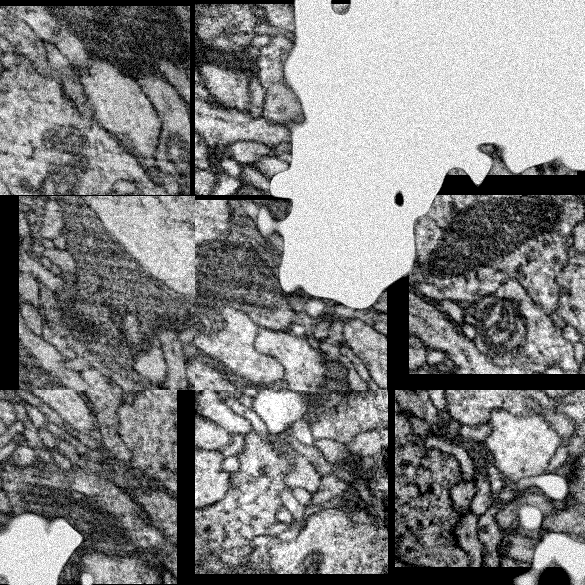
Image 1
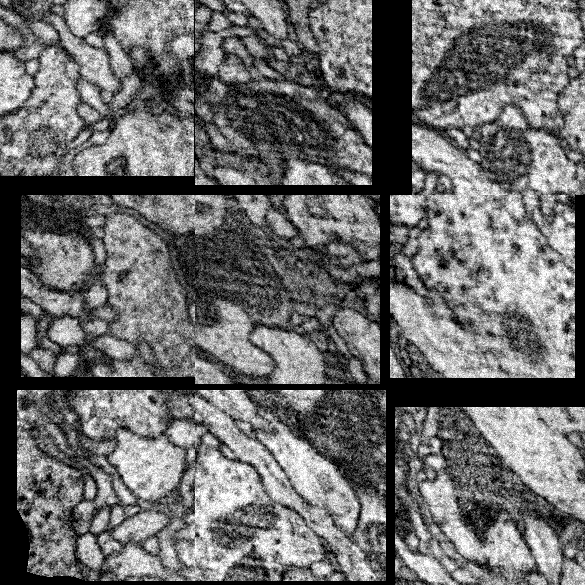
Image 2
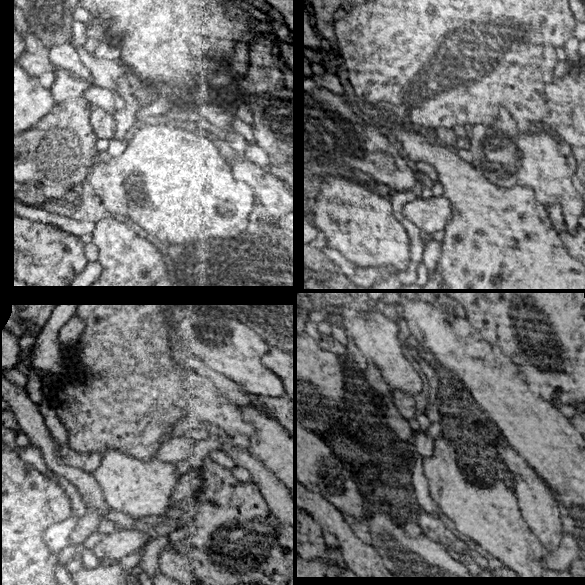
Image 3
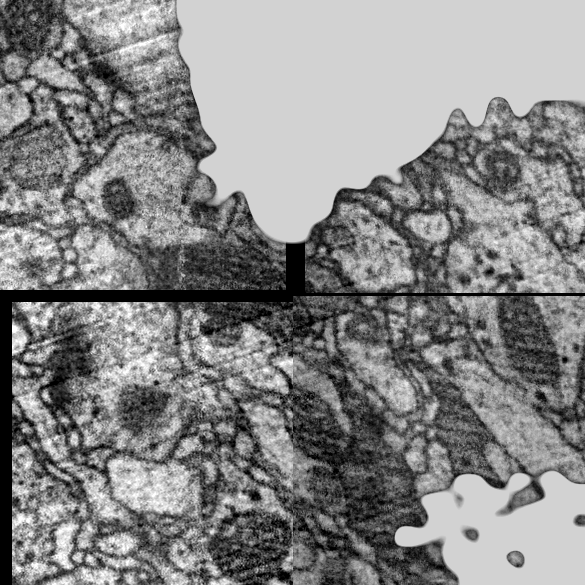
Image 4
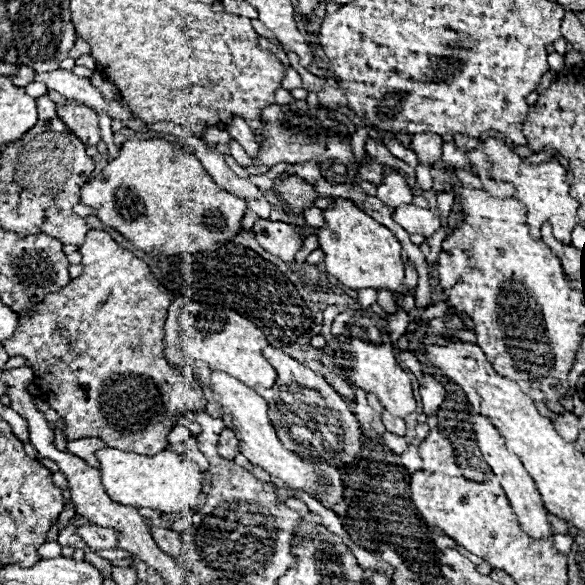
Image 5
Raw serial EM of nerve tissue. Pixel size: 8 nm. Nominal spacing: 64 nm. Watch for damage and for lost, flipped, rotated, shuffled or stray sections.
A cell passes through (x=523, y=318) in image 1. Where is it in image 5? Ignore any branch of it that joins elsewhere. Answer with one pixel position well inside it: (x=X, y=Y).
(x=544, y=189)

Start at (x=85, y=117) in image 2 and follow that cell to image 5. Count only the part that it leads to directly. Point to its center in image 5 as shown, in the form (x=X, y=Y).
(x=84, y=122)

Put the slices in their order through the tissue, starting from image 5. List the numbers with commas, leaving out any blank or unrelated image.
5, 4, 3, 2, 1

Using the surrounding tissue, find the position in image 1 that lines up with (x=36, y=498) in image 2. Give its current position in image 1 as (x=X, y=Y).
(x=415, y=483)

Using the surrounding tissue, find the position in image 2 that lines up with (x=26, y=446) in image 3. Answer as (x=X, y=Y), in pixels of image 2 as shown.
(x=40, y=430)

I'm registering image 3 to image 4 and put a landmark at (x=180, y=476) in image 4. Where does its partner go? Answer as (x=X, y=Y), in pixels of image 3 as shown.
(x=170, y=479)

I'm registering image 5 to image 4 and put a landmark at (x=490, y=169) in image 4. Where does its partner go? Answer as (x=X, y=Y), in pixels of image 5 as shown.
(x=478, y=162)

